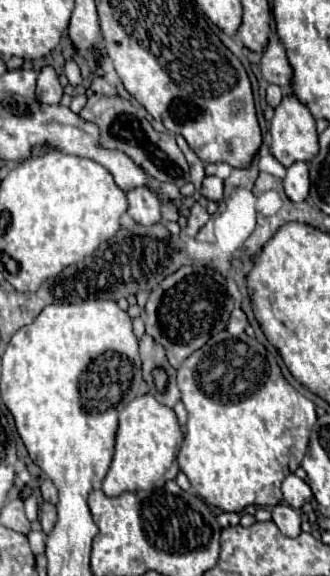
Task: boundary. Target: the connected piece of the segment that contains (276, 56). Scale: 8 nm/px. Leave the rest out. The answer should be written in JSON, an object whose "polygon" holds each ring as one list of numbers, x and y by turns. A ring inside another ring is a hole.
{"polygon":[[269,44,261,58,261,74,269,84,277,84,281,88,291,86,293,68,287,60,283,44]]}

